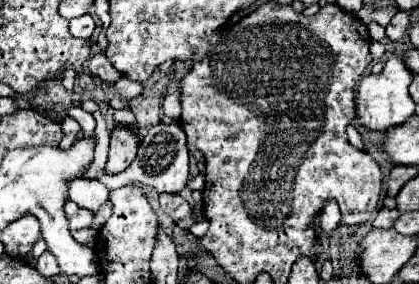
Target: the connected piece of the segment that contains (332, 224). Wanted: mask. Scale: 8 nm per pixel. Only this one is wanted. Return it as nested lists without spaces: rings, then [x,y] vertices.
[[[326,200],[322,210],[318,212],[318,220],[320,220],[320,228],[324,232],[332,232],[338,224],[340,224],[340,208],[336,204],[336,200]]]

